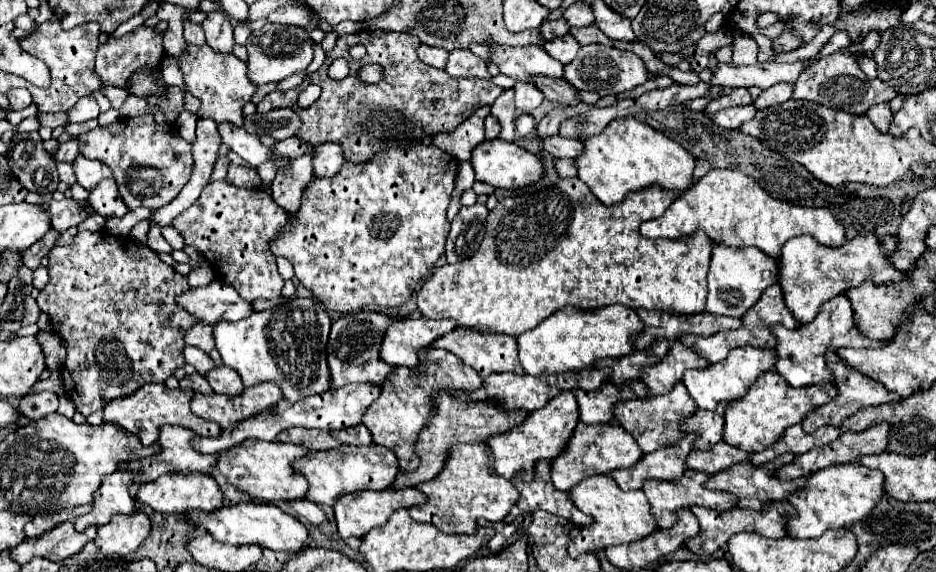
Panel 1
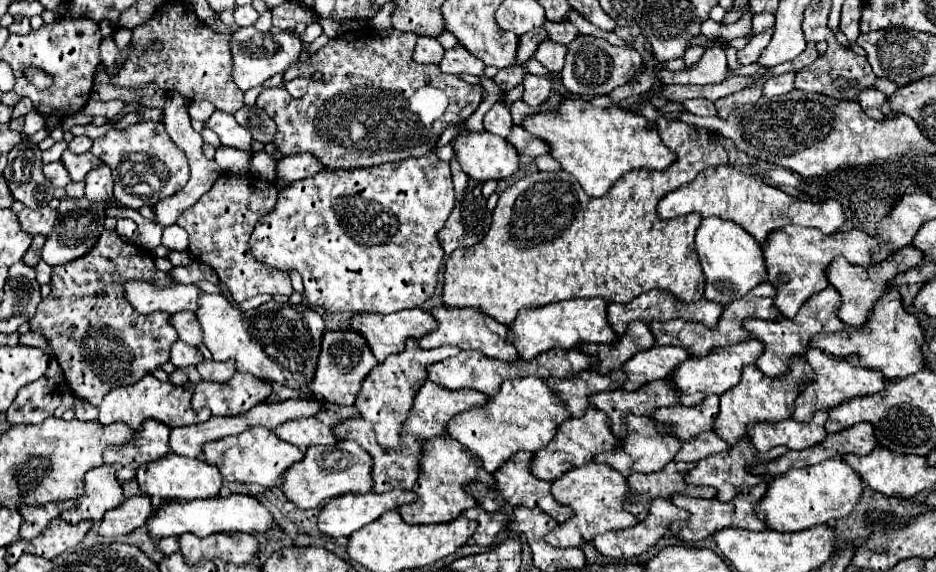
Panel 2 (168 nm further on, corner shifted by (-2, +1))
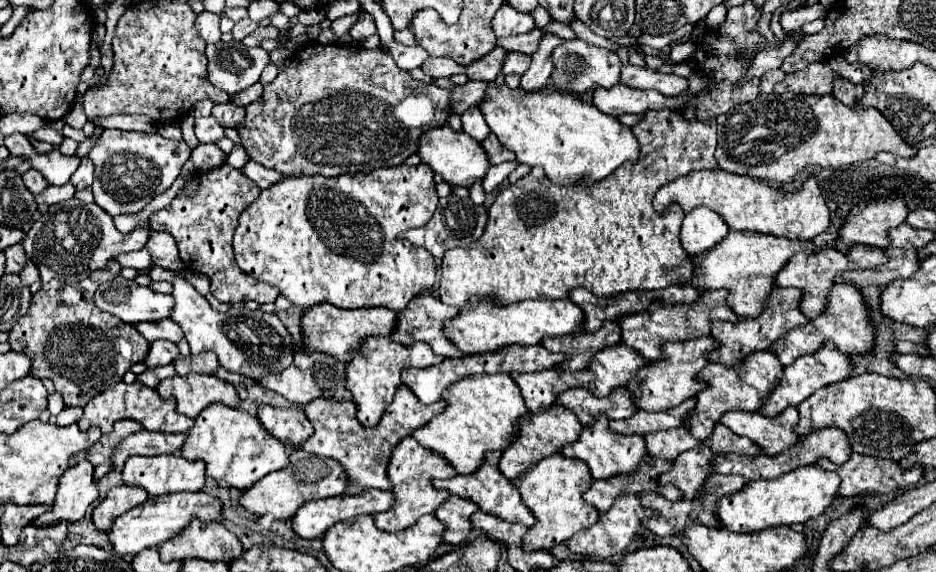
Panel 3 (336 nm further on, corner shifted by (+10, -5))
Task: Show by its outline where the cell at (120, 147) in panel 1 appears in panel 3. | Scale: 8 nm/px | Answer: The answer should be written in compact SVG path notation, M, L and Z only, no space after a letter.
M105 129L87 155L95 165L95 203L111 217L141 211L155 195L167 191L173 185L189 155L191 149L185 141L171 141L159 133L149 135L137 131Z

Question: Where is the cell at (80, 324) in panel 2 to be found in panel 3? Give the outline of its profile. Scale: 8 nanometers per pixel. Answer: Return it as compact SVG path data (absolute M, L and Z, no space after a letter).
M109 259L103 269L93 271L81 283L69 285L59 279L51 279L41 285L31 299L27 315L9 331L11 349L31 357L31 375L51 379L67 407L85 407L89 399L123 381L123 375L131 365L145 361L149 353L149 341L143 339L133 325L99 311L93 301L95 289L103 281L115 279L119 273L121 265L117 259Z

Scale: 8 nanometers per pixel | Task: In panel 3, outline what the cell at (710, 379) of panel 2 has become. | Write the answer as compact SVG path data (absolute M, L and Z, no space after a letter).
M711 337L691 339L687 343L669 343L667 347L663 347L667 351L667 359L663 359L659 363L651 363L651 367L641 371L637 381L629 383L627 389L631 393L635 393L635 403L639 403L641 409L667 411L669 407L675 407L689 397L695 397L699 391L703 391L707 387L707 383L699 381L699 373L709 363L705 355L715 351L717 347L719 347L719 341L715 341Z

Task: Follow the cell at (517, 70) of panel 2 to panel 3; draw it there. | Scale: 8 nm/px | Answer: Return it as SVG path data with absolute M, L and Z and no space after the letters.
M469 81L465 85L459 85L451 91L453 101L453 113L463 113L471 105L479 105L485 99L489 83L487 81Z

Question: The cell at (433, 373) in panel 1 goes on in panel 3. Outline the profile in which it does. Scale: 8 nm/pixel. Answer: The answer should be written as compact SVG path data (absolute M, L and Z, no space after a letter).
M371 337L365 339L363 347L355 351L355 359L347 365L347 389L353 395L357 405L357 421L363 427L375 427L381 421L383 411L395 397L395 391L401 385L401 371L415 365L439 365L443 357L435 355L427 343L415 343L411 347L403 347L395 343L391 337Z

